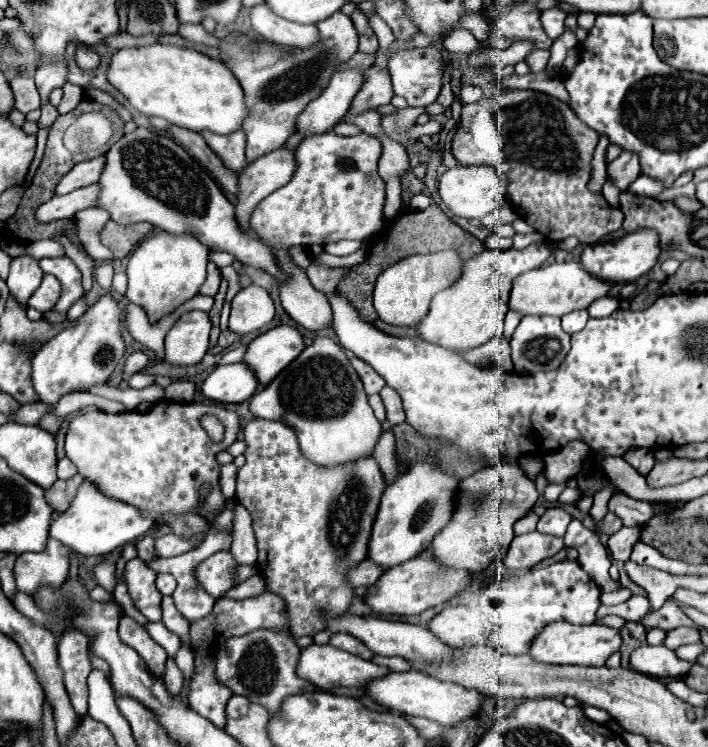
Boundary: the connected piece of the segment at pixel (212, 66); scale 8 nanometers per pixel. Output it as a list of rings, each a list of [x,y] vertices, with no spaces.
[[[154,44],[146,48],[126,48],[118,50],[108,66],[106,74],[108,82],[144,116],[160,116],[180,128],[188,128],[194,132],[210,130],[214,134],[232,134],[238,130],[248,116],[248,108],[244,104],[244,92],[234,78],[234,74],[220,64],[220,60],[212,60],[194,48],[176,48],[172,44]]]

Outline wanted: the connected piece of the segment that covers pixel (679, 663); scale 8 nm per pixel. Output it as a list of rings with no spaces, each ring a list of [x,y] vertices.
[[[640,646],[630,654],[630,666],[652,678],[676,678],[684,676],[692,668],[692,662],[680,660],[666,646]]]

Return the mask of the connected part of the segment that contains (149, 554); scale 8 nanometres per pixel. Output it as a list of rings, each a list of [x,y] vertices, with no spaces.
[[[144,536],[136,542],[136,550],[138,550],[138,558],[142,560],[154,560],[156,554],[154,554],[154,538],[152,536]]]

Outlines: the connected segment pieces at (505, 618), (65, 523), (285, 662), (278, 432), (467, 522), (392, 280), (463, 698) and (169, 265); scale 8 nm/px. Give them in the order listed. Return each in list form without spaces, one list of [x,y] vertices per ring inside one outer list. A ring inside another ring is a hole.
[[[572,560],[554,562],[546,568],[528,570],[524,574],[504,578],[488,586],[480,598],[480,612],[486,618],[486,638],[502,654],[528,654],[532,640],[544,626],[556,620],[592,624],[596,622],[596,610],[600,606],[598,584]]]
[[[82,482],[70,508],[50,524],[50,536],[82,556],[106,556],[112,550],[134,542],[152,528],[152,518],[144,518],[134,506],[110,500],[90,482]]]
[[[254,630],[240,638],[230,638],[216,656],[216,676],[234,694],[246,696],[248,700],[262,704],[270,714],[276,712],[286,696],[312,692],[314,686],[296,674],[296,662],[300,648],[296,646],[290,632]]]
[[[254,418],[252,422],[248,422],[244,426],[244,440],[248,442],[248,448],[244,452],[246,456],[245,464],[239,469],[236,479],[236,500],[250,512],[252,516],[252,528],[254,528],[254,536],[256,536],[256,542],[258,542],[258,572],[262,576],[268,578],[268,590],[274,592],[274,594],[280,594],[286,604],[288,604],[288,612],[290,612],[290,632],[292,636],[312,636],[320,630],[324,630],[324,620],[320,614],[324,612],[346,612],[352,604],[352,598],[354,598],[354,588],[346,582],[346,574],[350,568],[354,568],[356,564],[360,564],[364,558],[366,558],[366,552],[368,552],[368,538],[370,538],[370,530],[372,530],[372,524],[374,524],[374,516],[376,516],[376,510],[380,506],[380,496],[386,488],[384,484],[384,478],[382,478],[382,472],[378,468],[378,464],[374,462],[374,458],[364,458],[364,460],[358,460],[354,464],[342,464],[342,466],[336,466],[336,468],[322,468],[322,466],[316,466],[312,464],[302,452],[300,452],[300,446],[298,446],[298,440],[296,440],[296,434],[292,428],[288,428],[286,424],[282,422],[272,422],[272,420],[258,420]]]
[[[502,462],[478,470],[476,474],[460,482],[460,494],[452,522],[436,534],[430,546],[434,558],[444,562],[446,566],[468,572],[486,570],[488,564],[498,558],[498,554],[506,554],[514,538],[514,524],[534,508],[536,500],[538,490],[534,486],[534,480],[530,480],[520,466]]]
[[[442,250],[424,256],[408,256],[394,266],[386,268],[374,290],[374,308],[378,318],[392,326],[416,326],[430,310],[430,300],[440,290],[452,286],[462,272],[462,258],[456,250]]]
[[[416,670],[390,672],[382,678],[376,678],[366,686],[366,694],[374,702],[378,702],[378,704],[382,704],[394,712],[410,714],[410,716],[422,716],[422,718],[434,720],[442,726],[452,726],[452,724],[462,722],[464,718],[476,714],[480,704],[482,704],[482,698],[484,698],[476,690],[468,690],[468,688],[454,684],[454,682],[442,682],[438,678],[432,678],[432,676],[416,672]]]
[[[154,230],[146,236],[136,250],[130,254],[128,262],[128,290],[126,298],[144,308],[152,322],[172,314],[178,306],[194,298],[206,280],[208,248],[194,240],[192,236],[174,236],[162,230]]]

